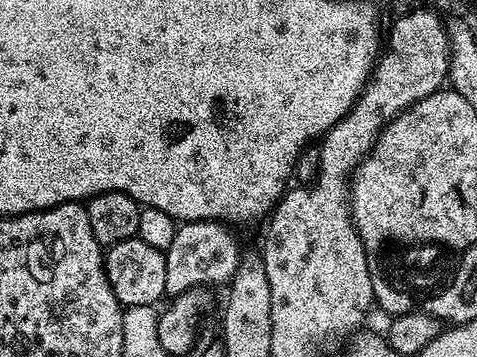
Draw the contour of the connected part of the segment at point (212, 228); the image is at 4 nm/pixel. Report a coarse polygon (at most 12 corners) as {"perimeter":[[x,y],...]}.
{"perimeter":[[221,221],[182,223],[166,295],[229,284],[244,252]]}

